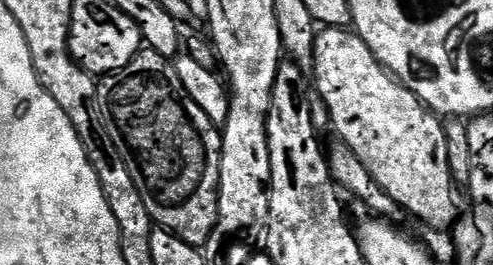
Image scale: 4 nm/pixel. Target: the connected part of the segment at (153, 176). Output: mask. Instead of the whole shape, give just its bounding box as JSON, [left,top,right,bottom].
[97,50,221,249]

